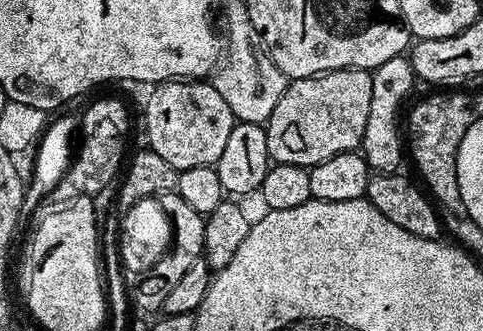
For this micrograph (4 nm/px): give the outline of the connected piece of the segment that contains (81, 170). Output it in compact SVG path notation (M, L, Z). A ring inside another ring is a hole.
M97 98L85 114L80 115L79 141L72 155L72 162L66 168L64 176L42 200L40 213L50 214L68 206L70 202L88 199L89 194L97 194L105 190L122 173L126 161L125 145L129 142L129 110L117 98ZM118 173L118 174L117 174ZM117 174L117 175L116 175Z

